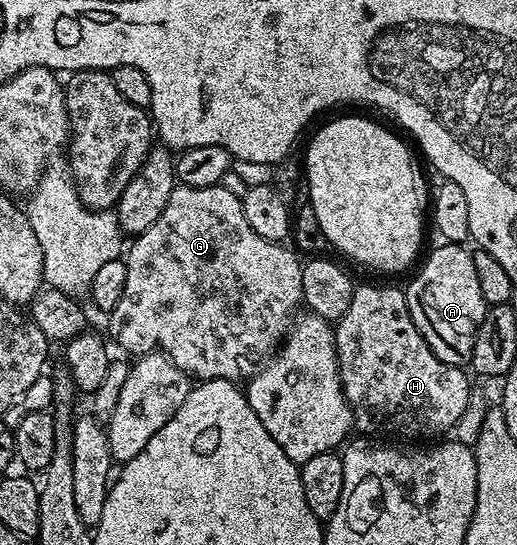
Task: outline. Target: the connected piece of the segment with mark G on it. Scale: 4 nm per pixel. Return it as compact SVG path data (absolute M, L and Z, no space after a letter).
M222 185L218 187L175 186L173 193L169 193L169 202L165 204L165 209L161 209L161 217L157 217L157 221L153 221L153 225L149 225L149 229L145 229L145 233L134 236L132 243L135 244L132 247L130 244L125 255L127 264L125 293L121 293L121 301L117 301L117 305L109 312L108 319L111 320L108 321L107 327L111 330L116 345L121 350L128 351L131 357L149 355L153 351L160 350L163 354L168 355L182 371L186 371L196 380L238 380L240 378L238 376L239 362L242 359L255 359L258 355L263 355L262 357L270 356L282 344L293 322L293 316L300 310L298 307L301 307L303 303L303 290L301 289L303 263L300 256L290 246L287 248L287 245L283 243L274 243L265 237L260 237L249 226L249 221L245 221L242 199L233 197L233 193L229 193L229 189L225 189Z

